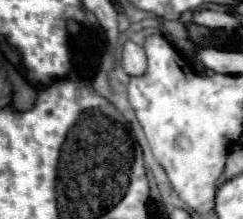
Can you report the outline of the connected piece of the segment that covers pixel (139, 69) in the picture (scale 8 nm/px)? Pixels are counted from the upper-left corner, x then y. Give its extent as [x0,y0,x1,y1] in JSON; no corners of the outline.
[122,41,146,75]

